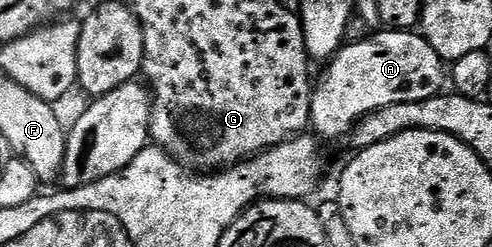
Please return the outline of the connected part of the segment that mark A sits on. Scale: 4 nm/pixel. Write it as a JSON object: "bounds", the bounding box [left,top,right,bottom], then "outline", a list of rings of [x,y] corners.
{"bounds":[309,29,447,140],"outline":[[[388,29],[378,30],[369,37],[358,43],[346,42],[341,50],[328,60],[325,71],[325,80],[316,84],[313,92],[313,101],[309,105],[309,117],[311,127],[322,140],[337,139],[348,136],[353,130],[353,124],[365,115],[378,111],[380,107],[395,105],[396,103],[414,103],[424,101],[436,95],[442,94],[444,85],[447,83],[447,63],[431,49],[431,45],[424,35],[416,30],[412,31],[390,31]]]}

